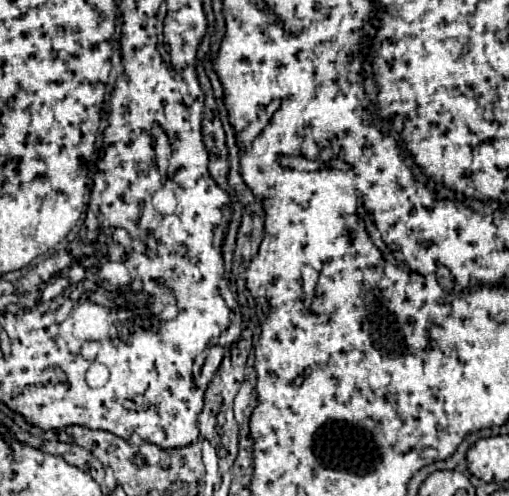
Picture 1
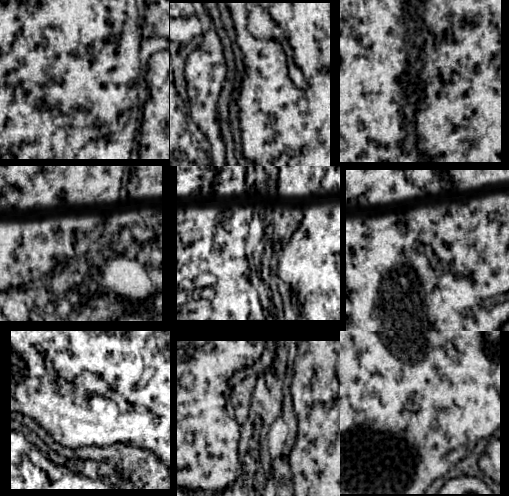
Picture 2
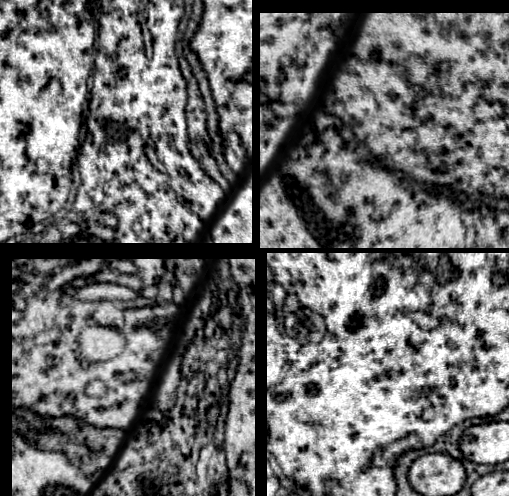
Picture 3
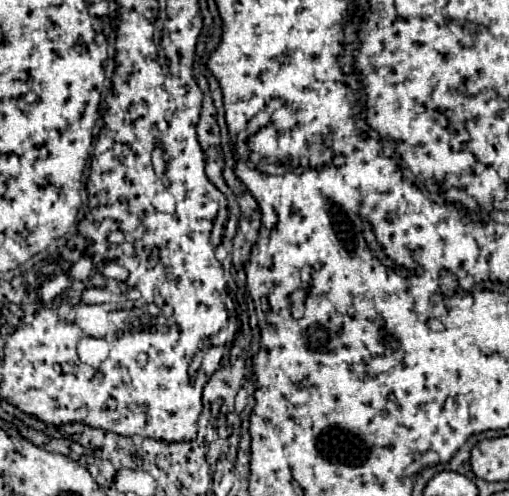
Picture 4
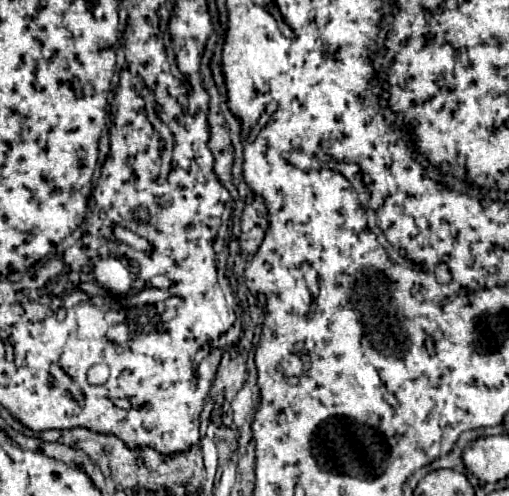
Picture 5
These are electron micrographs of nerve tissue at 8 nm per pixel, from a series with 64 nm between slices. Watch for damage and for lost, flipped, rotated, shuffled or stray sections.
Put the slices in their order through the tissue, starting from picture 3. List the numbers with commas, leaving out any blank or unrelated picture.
3, 4, 1, 5, 2

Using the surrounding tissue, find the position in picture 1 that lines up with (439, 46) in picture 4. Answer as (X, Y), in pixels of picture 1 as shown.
(439, 46)

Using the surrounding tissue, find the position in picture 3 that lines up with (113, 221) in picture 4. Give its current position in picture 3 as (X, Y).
(111, 203)

